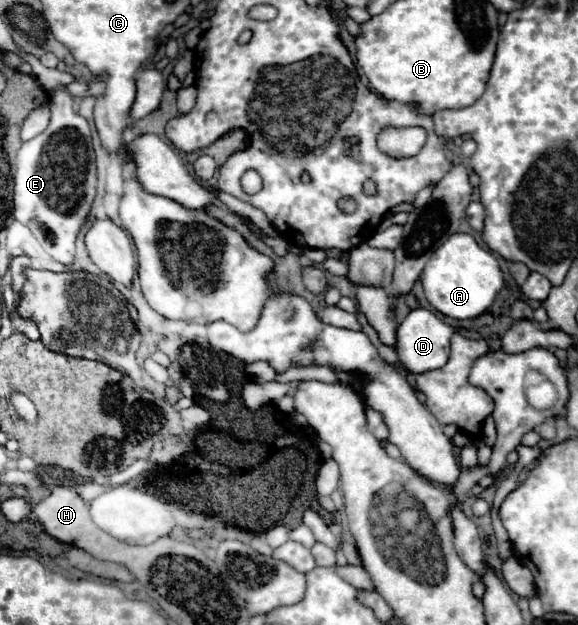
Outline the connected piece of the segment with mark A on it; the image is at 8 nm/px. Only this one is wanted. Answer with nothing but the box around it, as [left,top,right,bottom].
[421,233,505,319]

